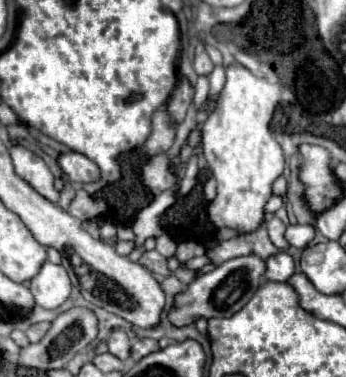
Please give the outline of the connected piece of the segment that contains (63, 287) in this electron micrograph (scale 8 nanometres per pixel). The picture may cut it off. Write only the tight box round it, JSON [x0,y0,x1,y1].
[30,262,70,308]

